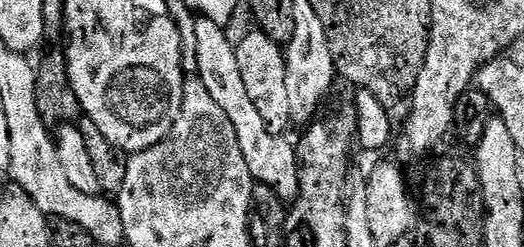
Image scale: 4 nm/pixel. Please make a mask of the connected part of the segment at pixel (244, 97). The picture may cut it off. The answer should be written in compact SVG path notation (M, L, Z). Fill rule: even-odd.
M197 19L196 38L197 38L197 78L205 82L205 90L209 90L211 97L229 114L229 122L233 122L233 130L237 130L237 142L241 142L241 154L245 154L245 166L249 166L249 174L252 180L269 186L285 202L294 202L299 197L299 157L294 143L287 141L286 135L278 136L265 126L257 106L249 98L245 91L245 81L241 79L241 70L237 66L237 54L235 53L235 44L233 40L227 37L228 29L222 24L212 20Z

